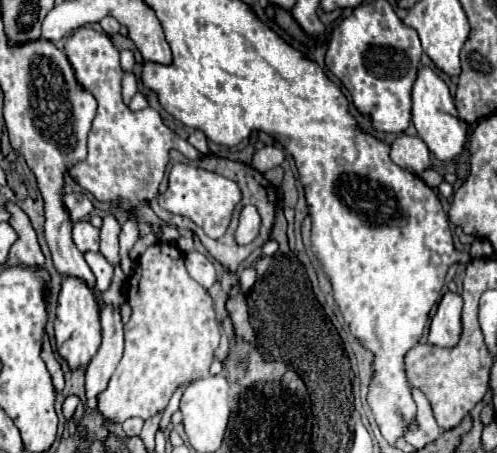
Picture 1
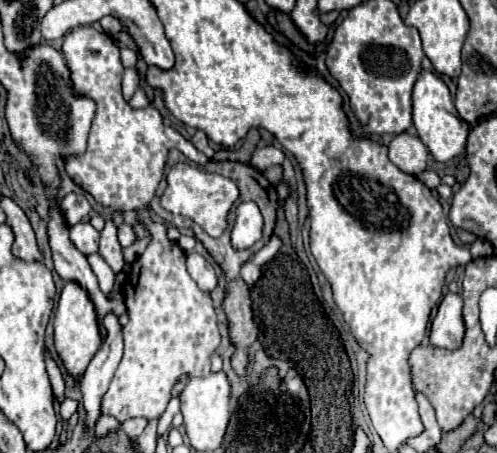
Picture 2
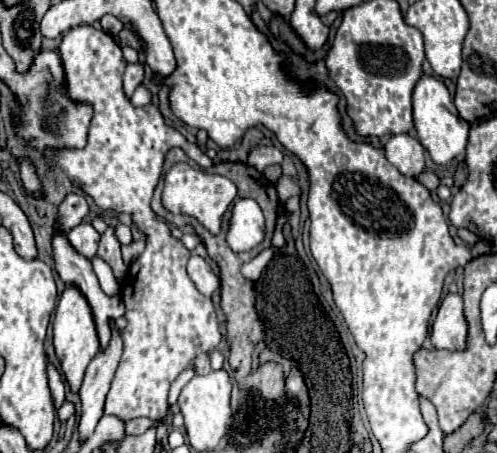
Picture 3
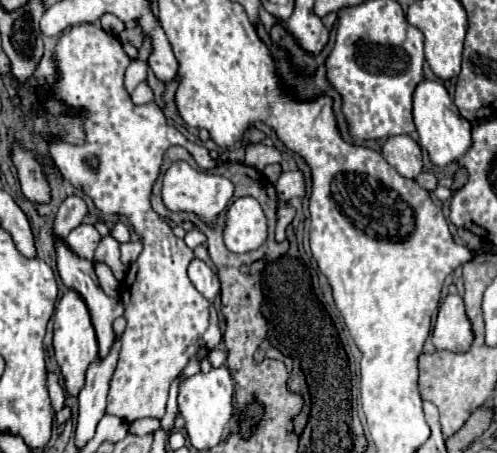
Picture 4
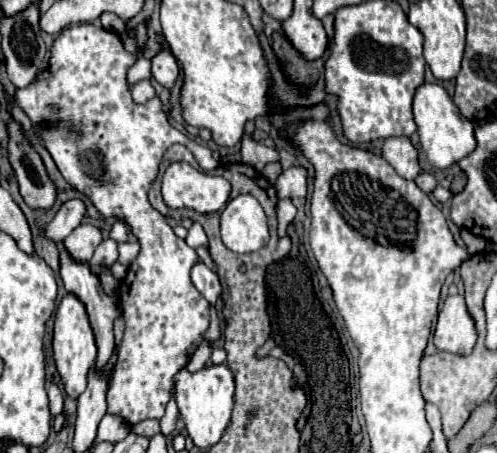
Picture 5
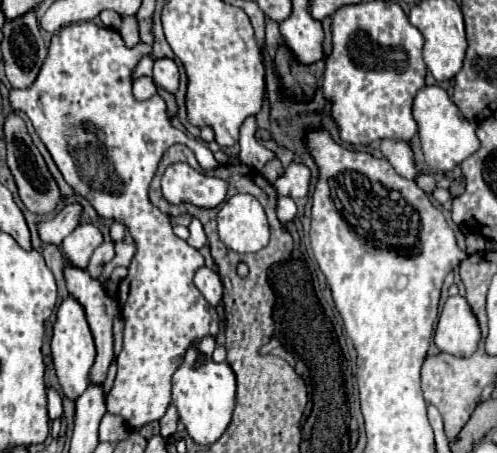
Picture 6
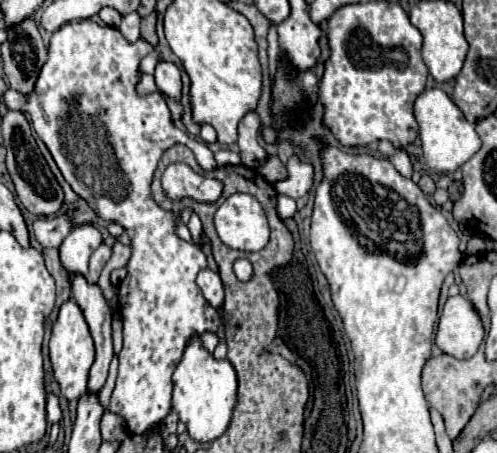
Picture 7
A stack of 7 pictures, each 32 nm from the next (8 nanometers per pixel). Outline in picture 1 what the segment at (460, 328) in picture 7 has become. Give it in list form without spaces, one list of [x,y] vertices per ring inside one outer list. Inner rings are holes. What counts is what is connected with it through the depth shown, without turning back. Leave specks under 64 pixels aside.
[[[446,292],[438,304],[438,310],[430,322],[428,342],[434,346],[452,346],[460,338],[460,312],[462,298],[454,292]]]

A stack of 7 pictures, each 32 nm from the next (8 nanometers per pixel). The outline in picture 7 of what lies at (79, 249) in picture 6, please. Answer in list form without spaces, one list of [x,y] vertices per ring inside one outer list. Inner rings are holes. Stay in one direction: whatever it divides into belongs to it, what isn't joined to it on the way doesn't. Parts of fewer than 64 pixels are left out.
[[[92,224],[76,226],[60,246],[60,258],[68,272],[88,272],[88,260],[92,252],[102,244],[102,234]]]

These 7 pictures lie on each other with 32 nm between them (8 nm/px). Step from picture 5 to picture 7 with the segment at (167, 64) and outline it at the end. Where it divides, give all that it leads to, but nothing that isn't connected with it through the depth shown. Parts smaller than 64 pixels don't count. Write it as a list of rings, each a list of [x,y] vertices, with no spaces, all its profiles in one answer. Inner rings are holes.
[[[160,60],[156,64],[156,70],[154,70],[154,78],[156,78],[156,86],[160,92],[172,96],[172,98],[178,98],[180,96],[180,90],[182,90],[182,82],[180,82],[180,70],[174,62],[166,62],[166,60]]]

